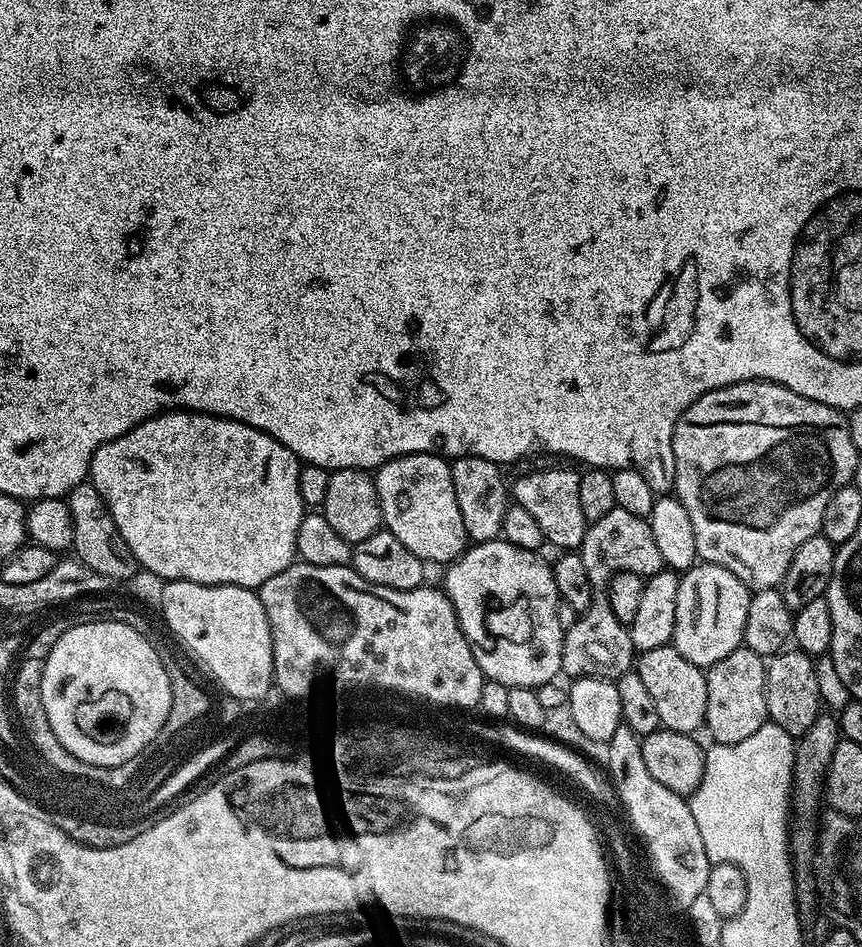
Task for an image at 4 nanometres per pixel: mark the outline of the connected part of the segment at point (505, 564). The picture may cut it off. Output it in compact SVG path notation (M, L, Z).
M503 538L485 544L473 543L457 560L447 565L442 591L450 598L468 639L470 650L484 671L485 677L502 682L507 688L526 686L538 688L555 681L561 675L564 629L558 622L558 606L562 597L556 590L551 563L540 557L539 551L522 550Z

